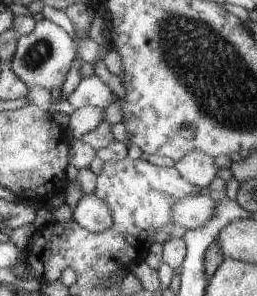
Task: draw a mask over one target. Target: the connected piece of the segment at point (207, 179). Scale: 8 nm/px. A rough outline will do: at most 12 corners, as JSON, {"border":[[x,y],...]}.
{"border":[[190,153],[175,167],[200,188],[220,172],[214,158]]}

